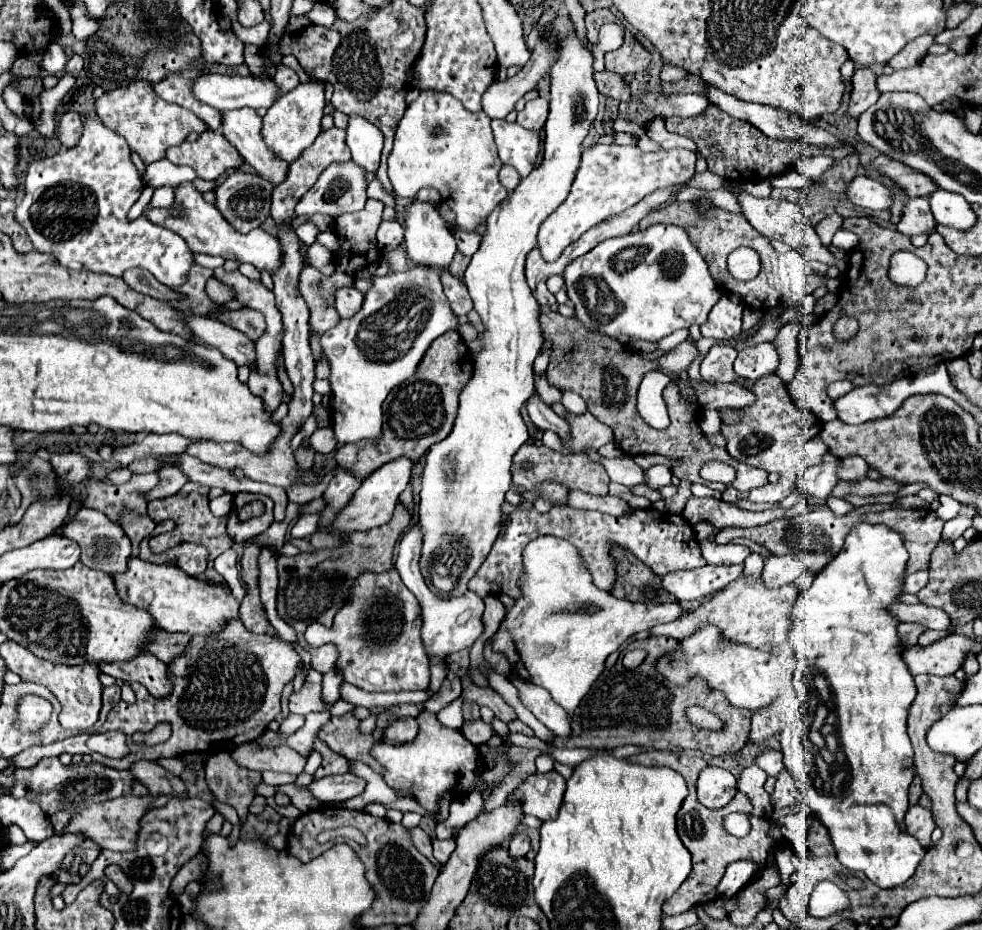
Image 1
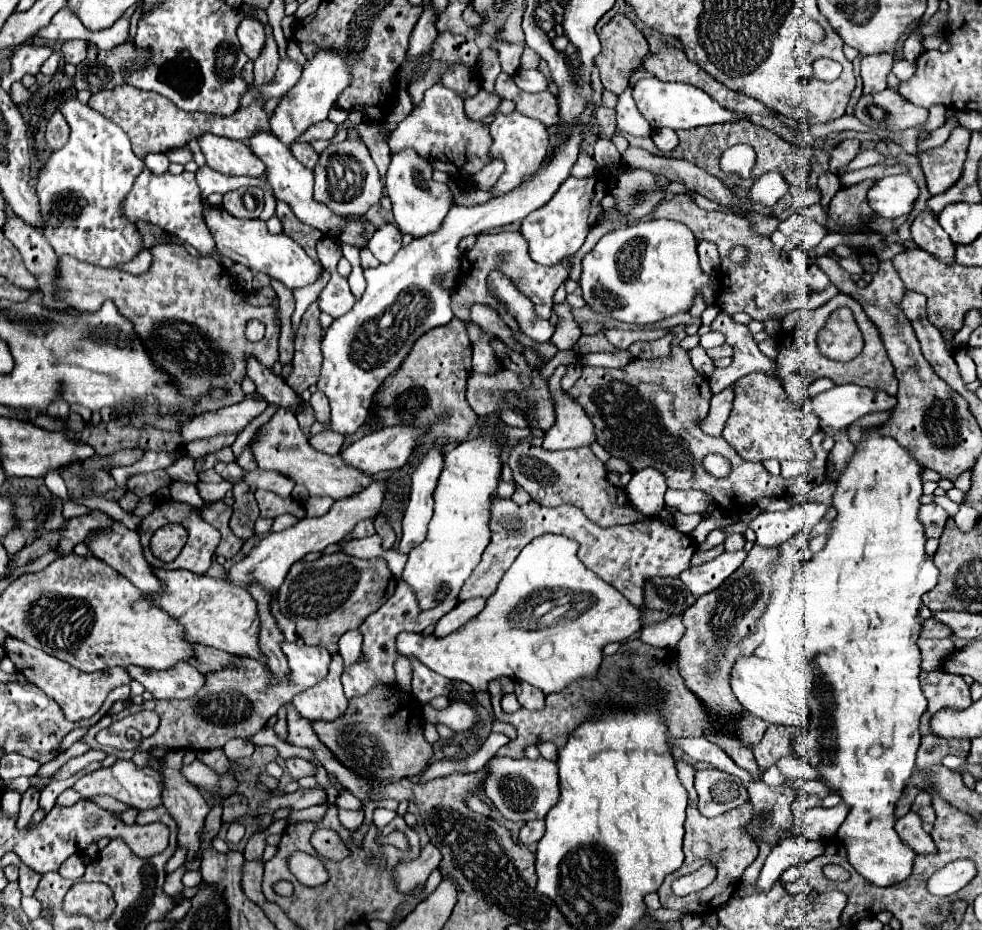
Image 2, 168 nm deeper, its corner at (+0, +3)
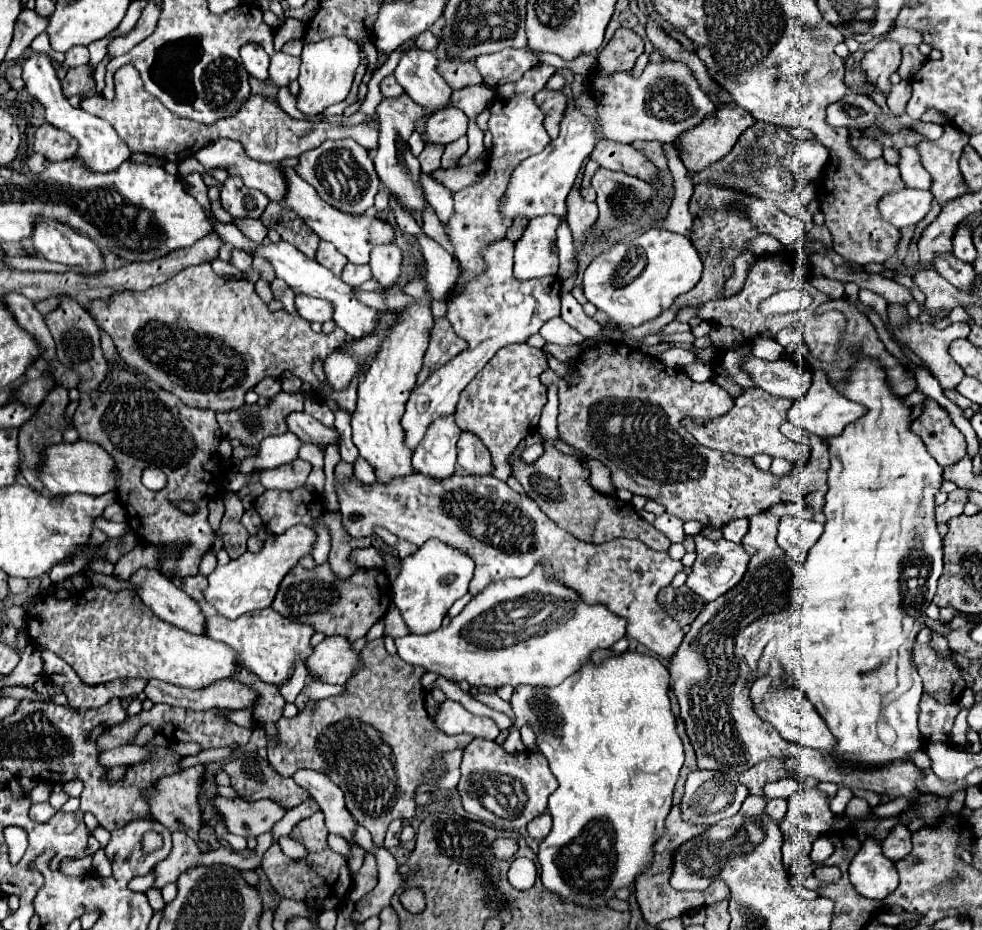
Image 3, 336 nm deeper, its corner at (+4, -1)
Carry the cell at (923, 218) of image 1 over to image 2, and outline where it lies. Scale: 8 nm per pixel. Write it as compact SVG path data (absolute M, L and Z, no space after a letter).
M929 210L921 212L915 218L915 222L911 224L911 236L921 250L933 254L941 262L955 262L955 244L949 240L949 236L945 236L945 230L939 226L937 218Z

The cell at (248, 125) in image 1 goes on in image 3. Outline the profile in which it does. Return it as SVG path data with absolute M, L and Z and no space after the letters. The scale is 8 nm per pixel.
M281 166L281 172L283 172L285 184L287 184L283 206L293 210L301 220L305 220L305 224L321 240L331 242L351 264L369 264L371 248L377 244L387 244L393 240L393 228L387 222L375 218L373 214L361 214L361 216L345 214L345 212L329 206L327 202L323 202L319 198L319 194L315 192L315 188L297 176L297 170L293 166Z

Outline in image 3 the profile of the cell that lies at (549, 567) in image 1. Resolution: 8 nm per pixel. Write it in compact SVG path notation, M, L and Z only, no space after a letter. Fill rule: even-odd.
M537 564L529 576L489 584L477 598L471 598L449 626L429 634L401 636L395 644L397 654L405 662L453 682L497 688L505 684L553 688L587 664L593 650L609 648L621 640L625 626L625 618L611 616L605 604L585 604L573 588L551 578L545 564ZM545 606L553 606L553 612L547 616Z

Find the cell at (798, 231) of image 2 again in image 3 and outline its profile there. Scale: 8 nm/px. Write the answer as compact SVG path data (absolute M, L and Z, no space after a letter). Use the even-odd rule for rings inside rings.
M699 184L693 192L693 198L689 202L689 212L693 214L693 244L697 246L697 252L703 260L703 276L699 280L699 284L689 290L687 294L679 296L675 300L675 304L665 310L657 320L649 320L637 328L629 328L623 332L621 342L625 342L631 348L639 346L639 340L645 338L647 334L659 332L665 324L669 324L671 320L675 320L675 314L679 308L683 306L697 306L709 300L717 300L721 298L721 290L725 280L733 274L733 260L739 256L739 250L745 246L747 240L755 238L761 232L767 232L771 236L775 236L781 244L789 246L793 244L799 236L803 236L803 224L783 212L777 210L777 206L771 200L761 200L749 194L741 194L741 192L731 192L731 190L721 190L713 184ZM705 206L711 206L715 210L711 212L703 212Z

